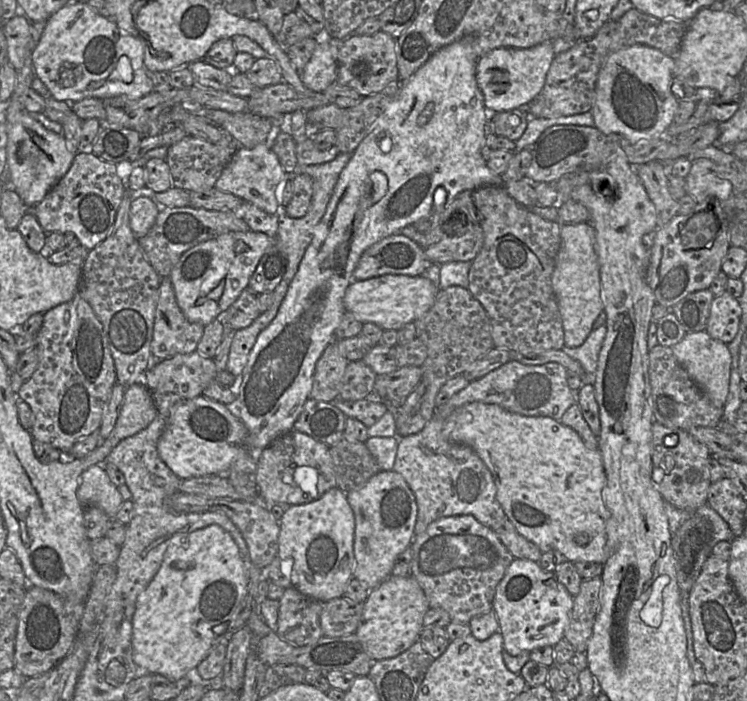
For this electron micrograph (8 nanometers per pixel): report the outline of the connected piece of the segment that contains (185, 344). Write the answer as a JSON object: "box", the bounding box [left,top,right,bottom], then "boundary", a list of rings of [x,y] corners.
{"box":[151,278,205,362],"boundary":[[[162,278],[151,343],[153,362],[197,351],[204,328],[205,326],[185,318],[177,305],[170,279]]]}

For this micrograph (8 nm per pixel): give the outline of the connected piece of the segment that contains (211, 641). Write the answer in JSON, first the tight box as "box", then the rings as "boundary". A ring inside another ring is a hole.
{"box":[132,524,247,680],"boundary":[[[212,524],[202,529],[195,530],[188,534],[186,541],[182,545],[169,546],[165,552],[162,564],[157,574],[145,590],[138,595],[136,600],[135,612],[132,618],[132,648],[133,661],[139,668],[140,672],[163,675],[169,680],[179,680],[185,677],[190,670],[196,670],[199,663],[208,655],[212,647],[216,643],[219,643],[224,637],[224,634],[216,634],[213,628],[220,624],[229,622],[237,612],[237,609],[245,596],[246,585],[247,577],[245,561],[231,535],[219,525]]]}

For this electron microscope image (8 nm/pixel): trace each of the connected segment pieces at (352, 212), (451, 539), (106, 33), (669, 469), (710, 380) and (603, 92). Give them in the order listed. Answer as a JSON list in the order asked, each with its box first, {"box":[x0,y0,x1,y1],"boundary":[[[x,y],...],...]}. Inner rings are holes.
[{"box":[226,40,508,452],"boundary":[[[458,40],[437,50],[408,80],[402,81],[399,92],[387,106],[385,111],[373,123],[370,132],[360,142],[352,153],[350,161],[340,173],[331,199],[327,205],[326,212],[314,229],[313,239],[305,251],[298,271],[288,287],[277,315],[272,322],[259,333],[256,342],[249,353],[247,364],[242,375],[238,378],[235,387],[236,400],[232,405],[226,405],[230,407],[230,410],[246,427],[248,431],[248,447],[252,450],[259,452],[280,436],[293,430],[294,423],[304,409],[304,404],[310,398],[316,363],[327,346],[335,340],[335,331],[346,312],[343,304],[344,294],[347,287],[355,281],[353,272],[362,254],[381,239],[398,233],[402,228],[413,225],[422,218],[431,216],[434,213],[433,195],[438,187],[445,188],[447,192],[447,199],[445,202],[445,209],[447,209],[451,202],[456,200],[457,195],[463,191],[474,191],[483,186],[503,187],[507,184],[508,181],[505,181],[501,177],[502,175],[495,174],[488,168],[487,162],[481,154],[481,148],[486,135],[489,112],[485,108],[483,94],[476,81],[476,66],[479,58],[480,57],[477,57],[474,53],[469,40]]]},{"box":[410,515,514,624],"boundary":[[[472,515],[448,516],[433,521],[422,533],[415,535],[411,547],[410,576],[417,580],[423,589],[429,607],[446,610],[451,622],[455,623],[469,624],[473,617],[488,613],[493,609],[496,588],[514,560],[496,533]]]},{"box":[32,2,154,103],"boundary":[[[68,2],[49,17],[32,51],[32,63],[34,77],[44,83],[51,97],[66,103],[74,103],[84,98],[103,100],[116,96],[139,99],[154,90],[144,65],[142,42],[119,29],[113,18],[103,17],[85,2]]]},{"box":[652,422,711,511],"boundary":[[[658,422],[652,423],[652,464],[665,473],[659,484],[655,484],[665,502],[677,509],[695,511],[707,503],[708,489],[711,485],[708,459],[711,452],[704,444],[696,440],[685,430],[666,427]],[[669,435],[677,435],[675,446],[666,446],[664,439]]]},{"box":[671,330,731,409],"boundary":[[[706,330],[686,333],[683,339],[671,347],[676,360],[690,378],[703,390],[713,405],[723,409],[729,392],[731,353],[728,345],[713,339]]]},{"box":[591,44,680,143],"boundary":[[[635,44],[611,53],[596,81],[591,109],[595,127],[605,135],[622,135],[631,143],[664,136],[680,101],[672,92],[674,78],[675,58],[654,47]]]}]

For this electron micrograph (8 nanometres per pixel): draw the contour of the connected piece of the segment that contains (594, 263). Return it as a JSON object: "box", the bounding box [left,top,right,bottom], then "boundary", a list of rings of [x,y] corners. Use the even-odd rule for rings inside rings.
{"box":[551,222,604,346],"boundary":[[[589,222],[561,225],[560,248],[551,276],[564,330],[564,346],[582,345],[599,314],[604,310],[598,256],[594,248],[594,229]]]}

